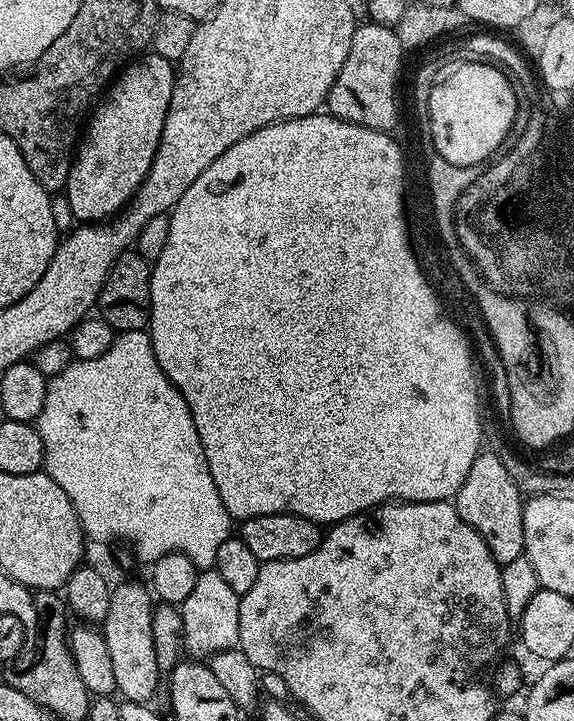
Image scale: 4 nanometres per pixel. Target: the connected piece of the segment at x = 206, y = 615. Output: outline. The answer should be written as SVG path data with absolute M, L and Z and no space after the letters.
M204 570L194 582L194 590L179 604L184 627L183 651L192 658L207 658L216 652L239 645L238 610L240 598L215 570Z

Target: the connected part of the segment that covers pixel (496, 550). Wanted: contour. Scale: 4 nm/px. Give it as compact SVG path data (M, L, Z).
M491 450L481 451L474 458L474 466L470 466L470 474L456 491L454 503L458 514L467 524L474 526L478 534L482 534L482 542L490 550L492 557L501 566L506 562L514 562L514 558L524 555L524 531L522 530L522 514L525 497L521 495L514 479L507 473L506 466Z

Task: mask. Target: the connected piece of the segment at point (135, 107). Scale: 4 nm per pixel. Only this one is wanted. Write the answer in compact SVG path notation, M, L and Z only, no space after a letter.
M144 54L129 63L95 101L68 171L66 195L77 221L107 222L131 204L154 162L175 81L173 61Z

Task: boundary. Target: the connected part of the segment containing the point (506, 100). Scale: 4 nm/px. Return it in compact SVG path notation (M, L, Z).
M469 63L461 68L453 67L440 84L433 86L426 113L427 131L436 147L436 155L446 162L466 167L491 160L512 131L516 118L513 81L490 63Z

